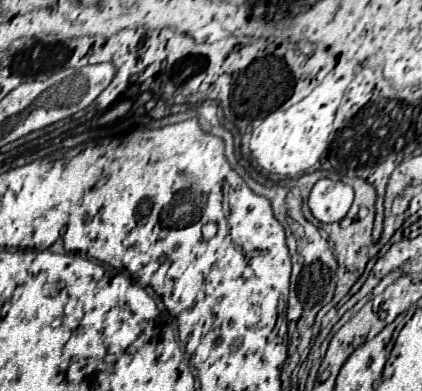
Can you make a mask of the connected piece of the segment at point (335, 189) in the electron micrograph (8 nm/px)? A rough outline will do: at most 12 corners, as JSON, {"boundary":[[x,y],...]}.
{"boundary":[[322,178],[308,206],[316,220],[342,220],[354,190],[340,180]]}

